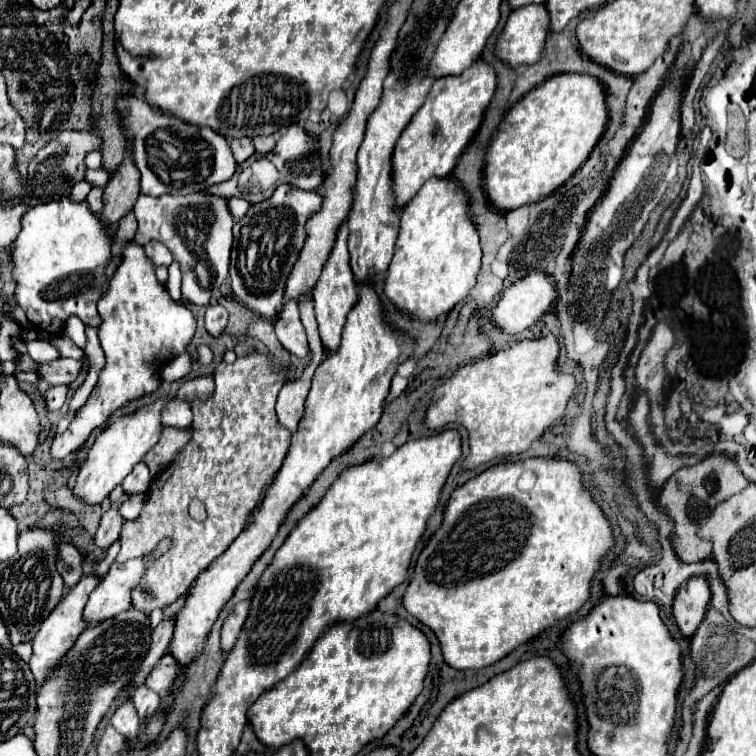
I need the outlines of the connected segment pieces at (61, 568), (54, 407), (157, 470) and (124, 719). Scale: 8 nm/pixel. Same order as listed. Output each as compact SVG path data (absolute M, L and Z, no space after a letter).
M60 543L60 557L58 557L58 573L62 575L66 587L74 587L80 577L84 575L84 555L70 543Z
M52 385L52 387L48 389L48 393L44 395L46 405L48 405L48 411L58 411L58 409L64 405L66 397L68 397L68 387Z
M166 427L162 431L160 441L144 457L152 477L160 475L170 465L170 461L182 451L182 445L186 445L186 441L190 441L190 431L192 431L190 427L184 427L184 429Z
M128 701L126 705L120 705L116 709L116 713L110 717L110 725L126 739L126 741L134 741L140 733L140 721L138 715L134 713L134 705Z

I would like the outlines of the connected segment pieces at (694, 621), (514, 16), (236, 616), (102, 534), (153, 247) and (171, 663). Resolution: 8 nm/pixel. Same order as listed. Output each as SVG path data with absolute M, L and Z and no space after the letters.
M706 577L688 579L674 597L674 619L686 637L694 635L710 603L710 587Z
M526 5L510 13L498 39L496 55L510 67L534 65L540 61L550 35L550 13L546 5Z
M244 599L234 605L232 613L228 615L228 619L224 621L224 627L222 627L222 649L224 651L230 651L234 647L234 643L238 641L238 635L248 619L248 613L250 613L250 599Z
M110 507L104 513L102 521L100 521L100 527L98 527L96 535L94 535L94 543L98 547L102 547L102 549L108 549L120 537L120 531L122 531L124 521L126 519L120 515L120 511L116 507Z
M148 241L144 245L144 251L146 251L146 257L154 263L154 265L170 265L172 263L172 257L170 257L170 251L158 243L158 241Z
M168 653L156 663L156 667L152 669L152 673L146 679L146 685L164 697L170 693L170 689L176 685L176 681L180 677L182 677L182 671L180 671L178 661L174 657L170 657L170 653Z

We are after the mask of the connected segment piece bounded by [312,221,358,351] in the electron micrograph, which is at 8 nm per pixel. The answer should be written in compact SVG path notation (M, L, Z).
M344 221L338 231L336 231L336 239L334 239L334 245L330 249L330 255L326 259L326 263L322 265L322 271L320 271L320 277L314 285L314 291L312 291L312 297L314 297L314 311L316 311L316 319L318 319L318 329L320 329L320 339L324 343L324 347L328 351L334 351L338 349L340 345L340 335L342 335L342 327L346 323L346 315L350 313L350 309L354 307L354 301L356 301L356 279L354 279L354 273L350 269L350 255L348 255L348 247L346 247L346 241L348 241L348 223Z

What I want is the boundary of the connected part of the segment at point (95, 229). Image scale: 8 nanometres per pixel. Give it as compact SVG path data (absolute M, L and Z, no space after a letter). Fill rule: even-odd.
M62 197L50 203L40 203L24 213L22 217L22 231L14 241L12 251L12 277L16 279L16 299L18 305L24 309L26 317L38 325L44 333L56 335L64 331L64 325L70 315L78 315L88 327L100 327L102 317L96 309L96 275L98 275L98 295L108 291L110 279L120 265L120 255L112 255L112 233L106 223L100 221L96 213L90 211L88 201L74 201L72 197Z

